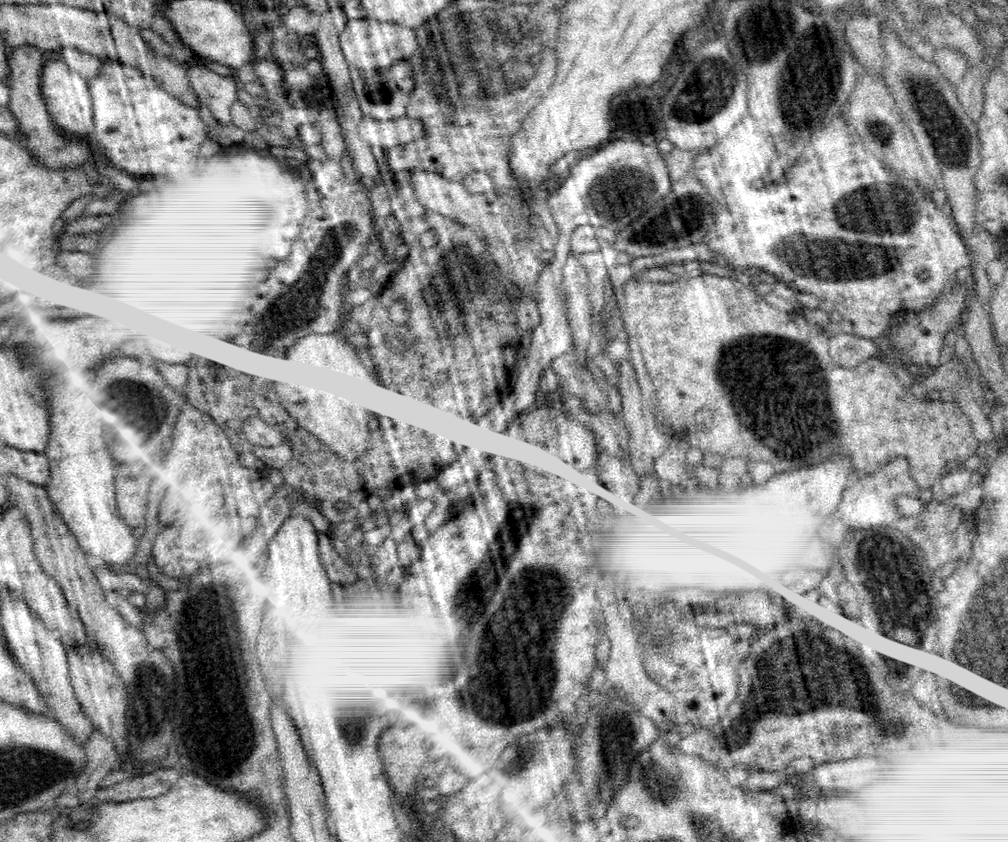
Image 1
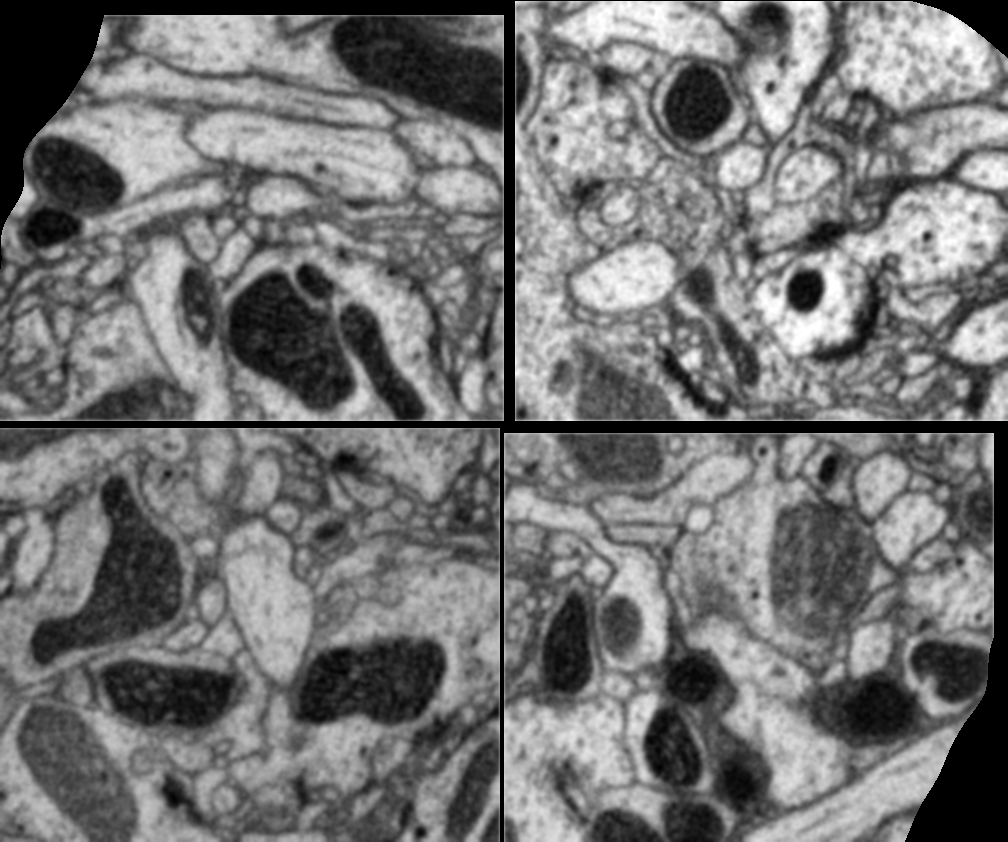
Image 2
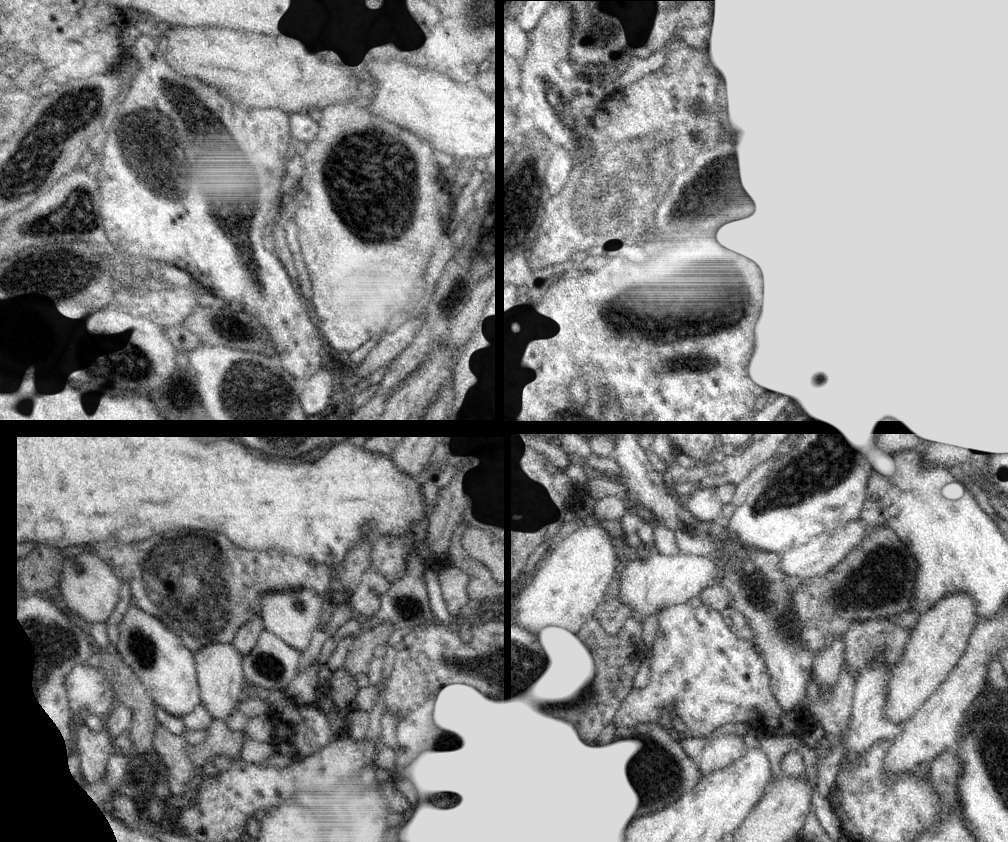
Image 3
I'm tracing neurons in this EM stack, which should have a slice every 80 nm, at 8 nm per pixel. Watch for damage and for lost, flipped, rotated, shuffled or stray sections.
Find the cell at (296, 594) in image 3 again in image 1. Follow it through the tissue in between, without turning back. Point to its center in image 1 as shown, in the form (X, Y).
(386, 134)

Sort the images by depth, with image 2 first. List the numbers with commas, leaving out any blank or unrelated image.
2, 1, 3

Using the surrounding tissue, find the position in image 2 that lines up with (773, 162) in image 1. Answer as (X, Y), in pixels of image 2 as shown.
(581, 783)

